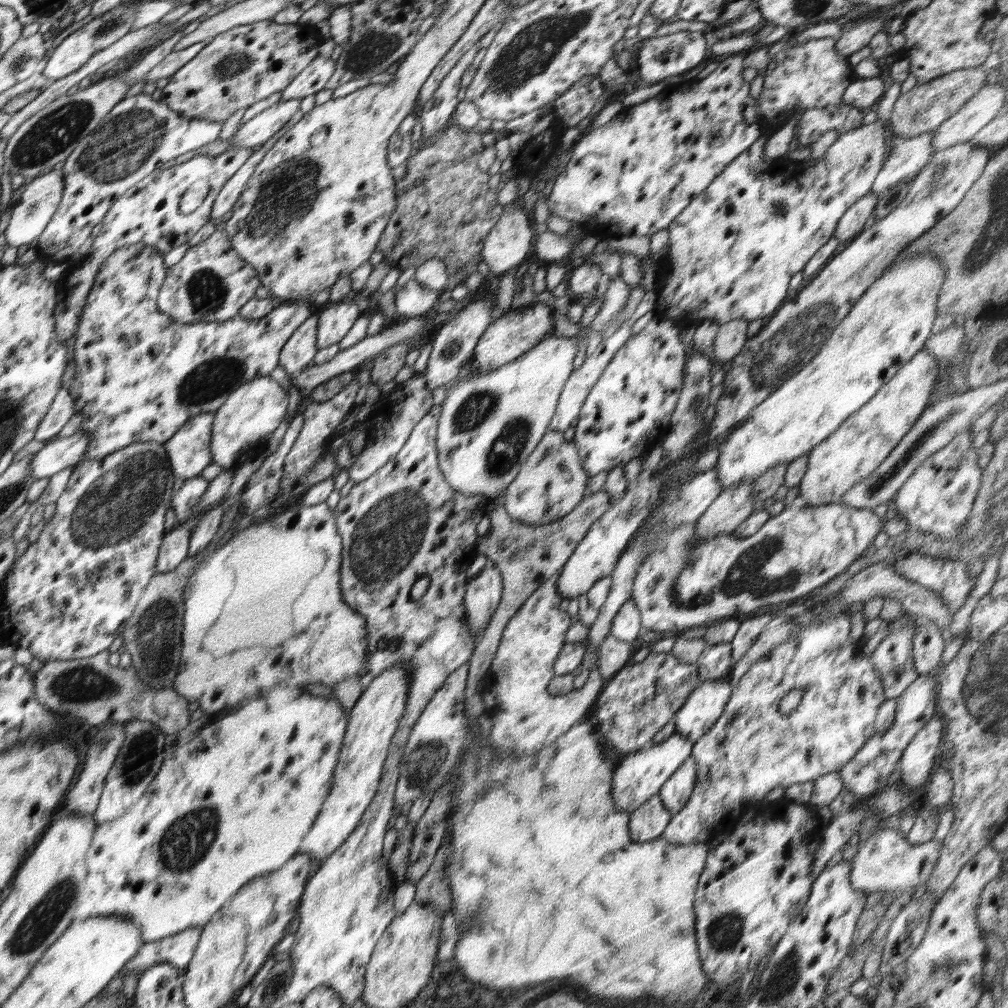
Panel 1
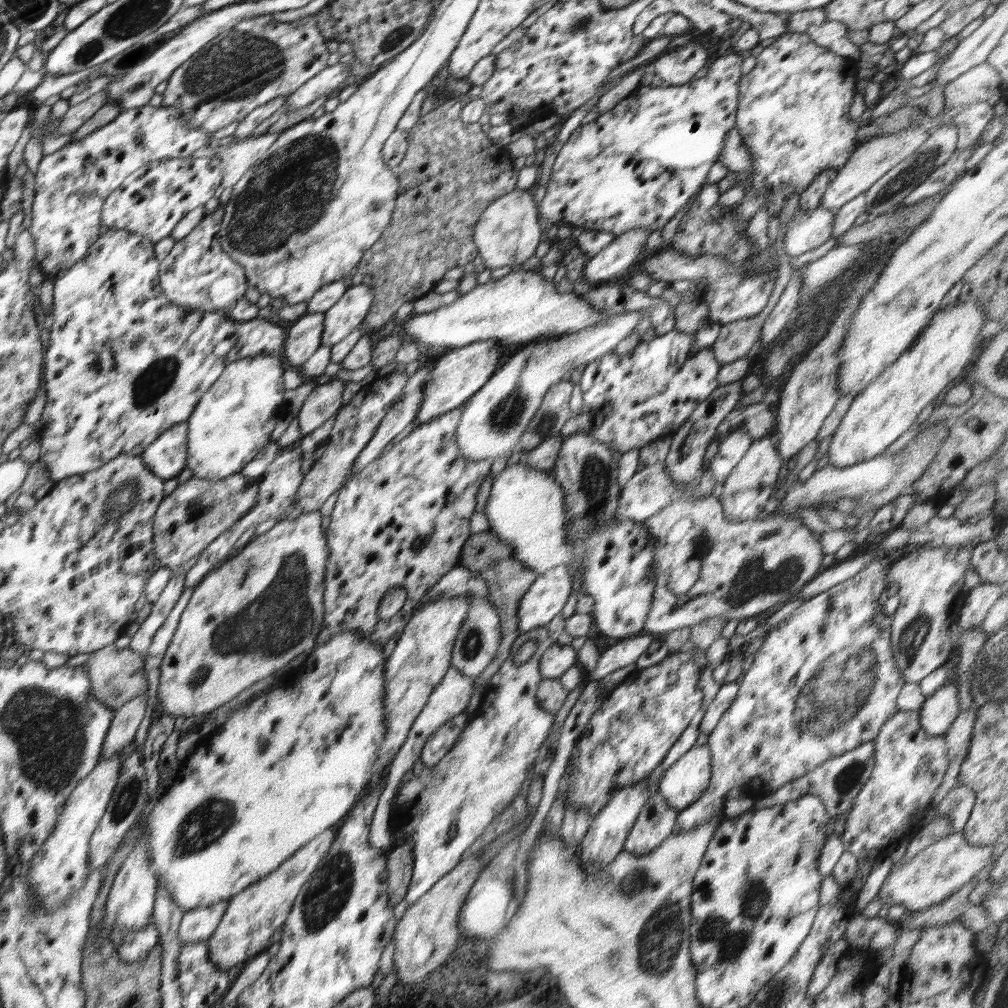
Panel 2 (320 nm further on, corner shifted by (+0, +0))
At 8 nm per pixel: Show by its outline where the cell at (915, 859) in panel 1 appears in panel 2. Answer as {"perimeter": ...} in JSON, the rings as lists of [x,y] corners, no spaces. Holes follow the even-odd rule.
{"perimeter":[[[962,832],[944,836],[902,866],[892,866],[878,893],[881,904],[904,904],[908,913],[940,904],[992,865],[994,849],[994,844],[971,845]]]}

